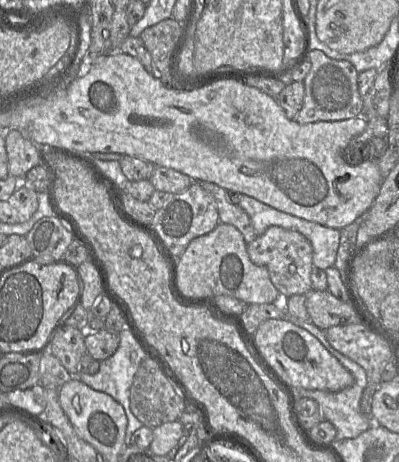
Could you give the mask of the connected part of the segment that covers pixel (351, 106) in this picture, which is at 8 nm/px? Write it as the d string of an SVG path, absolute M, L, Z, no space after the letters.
M310 50L309 60L311 67L303 80L304 102L295 121L299 124L309 124L362 116L363 101L359 94L356 68L348 61L332 59L319 50Z

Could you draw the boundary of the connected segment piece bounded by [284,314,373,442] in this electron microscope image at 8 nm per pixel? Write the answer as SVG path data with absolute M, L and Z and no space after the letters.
M288 314L284 319L292 322L293 324L301 327L302 329L308 331L311 335L313 335L328 350L328 352L332 356L334 356L340 362L340 364L345 369L347 369L354 377L354 384L352 386L338 392L307 390L307 389L292 387L296 398L297 399L309 398L317 402L323 413L325 421L328 421L331 424L333 424L333 426L336 429L336 437L333 442L340 442L345 439L354 439L358 437L360 434L362 434L363 432L370 429L373 426L373 416L371 412L370 414L366 414L362 412L361 409L362 396L364 393L366 393L366 390L368 388L366 371L357 363L355 363L351 359L347 358L346 356L342 355L334 348L332 348L331 345L326 340L324 331L316 327L311 322L296 320L296 318L288 316Z

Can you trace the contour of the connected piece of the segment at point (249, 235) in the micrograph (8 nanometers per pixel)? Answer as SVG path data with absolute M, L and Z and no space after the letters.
M194 182L194 183L199 183L201 187L205 191L207 191L215 200L220 223L224 223L236 227L243 235L243 238L247 245L256 239L257 235L252 226L250 217L240 206L232 203L232 201L229 199L228 191L226 189L212 182Z

